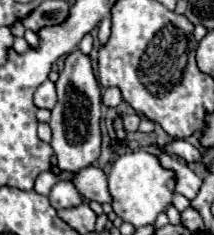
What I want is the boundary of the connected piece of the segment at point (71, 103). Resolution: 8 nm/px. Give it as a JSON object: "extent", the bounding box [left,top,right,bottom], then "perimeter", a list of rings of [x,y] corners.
{"extent":[52,51,102,171],"perimeter":[[[74,51],[66,57],[66,65],[60,71],[60,79],[56,81],[58,91],[58,103],[52,109],[52,149],[58,157],[58,169],[62,171],[78,171],[88,165],[92,165],[100,157],[100,145],[102,145],[102,133],[100,133],[100,85],[96,81],[90,57],[82,55],[80,51]]]}

